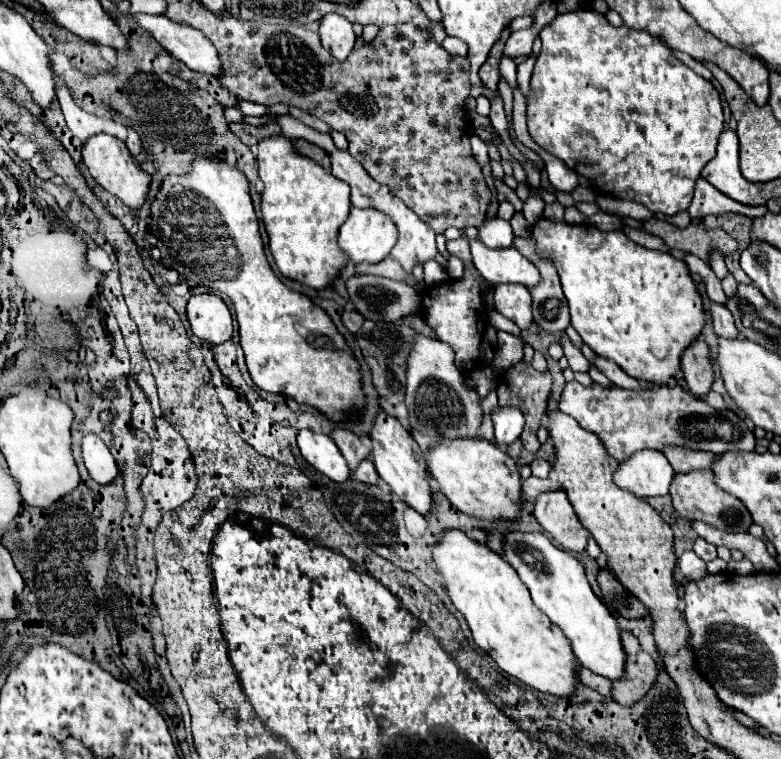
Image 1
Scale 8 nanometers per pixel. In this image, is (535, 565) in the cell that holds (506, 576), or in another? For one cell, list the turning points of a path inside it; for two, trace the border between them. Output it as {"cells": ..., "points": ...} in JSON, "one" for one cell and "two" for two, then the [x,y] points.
{"cells":"two","points":[[501,555],[508,562],[508,565],[515,569],[523,584],[527,586],[535,606],[555,626],[561,629],[561,632],[563,632],[567,639]]}

